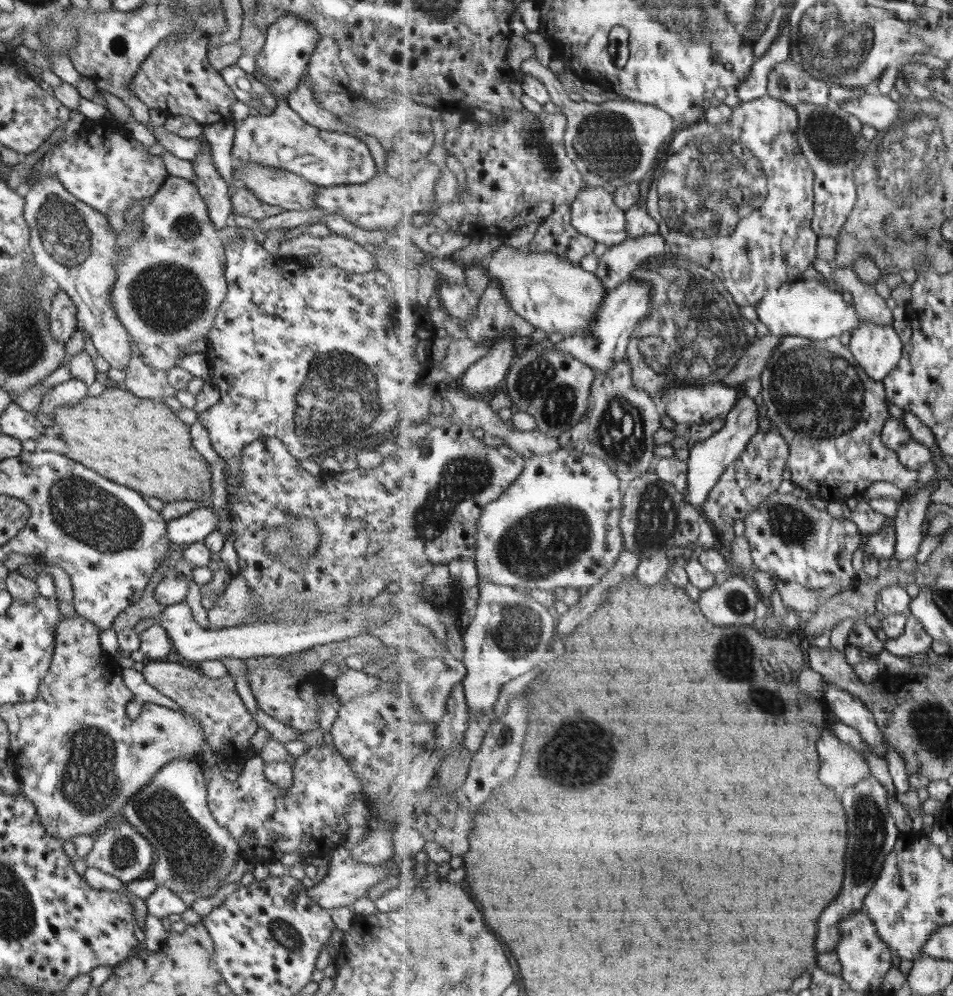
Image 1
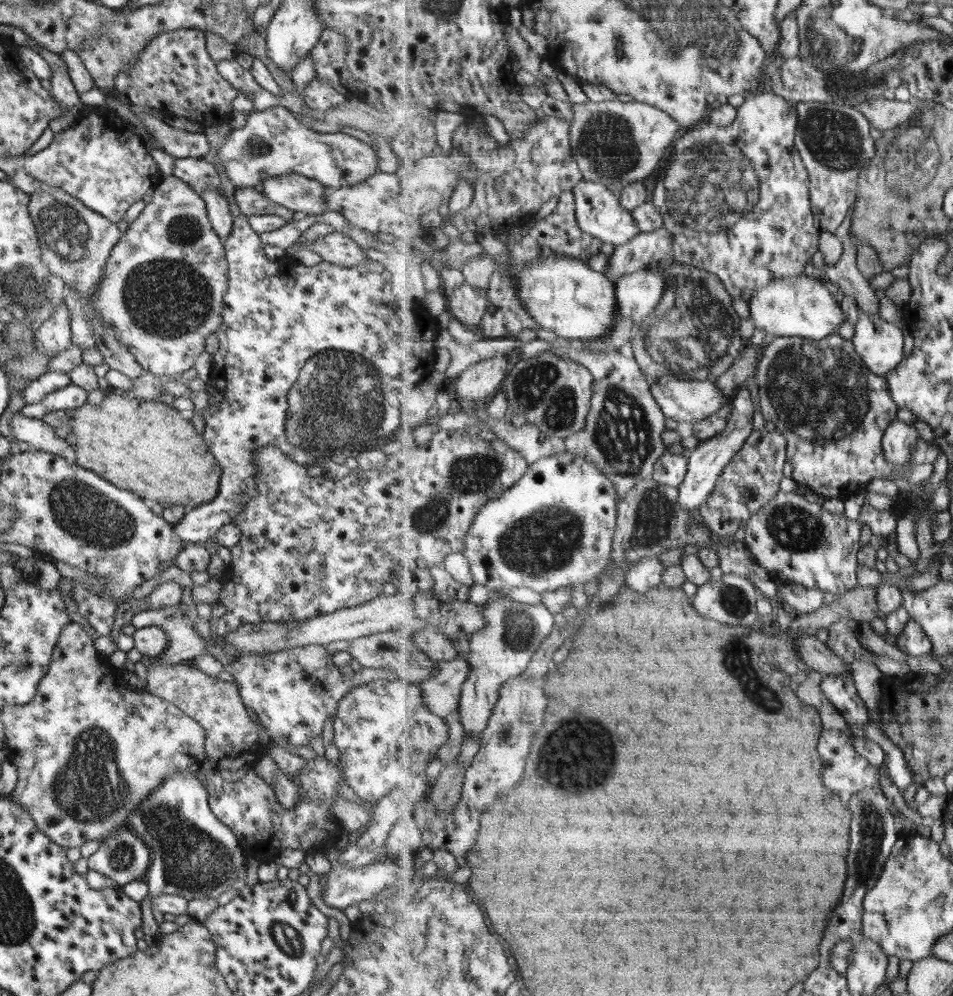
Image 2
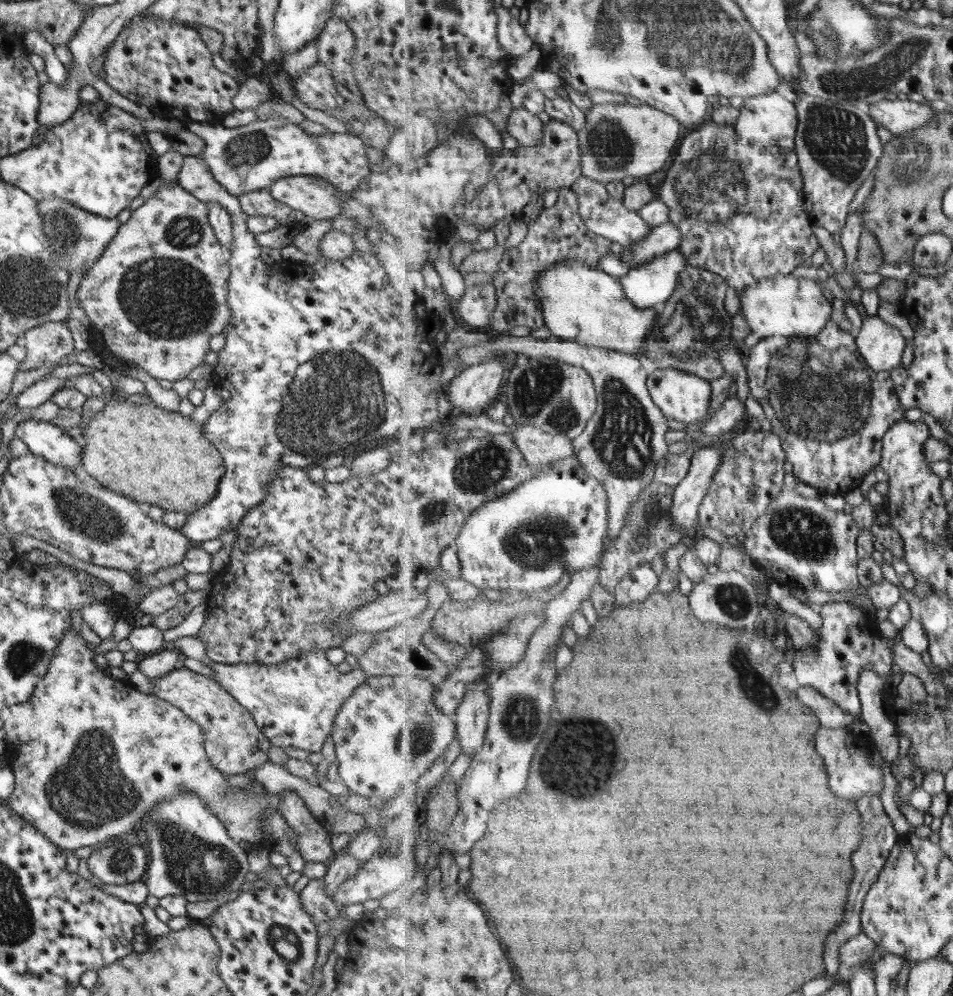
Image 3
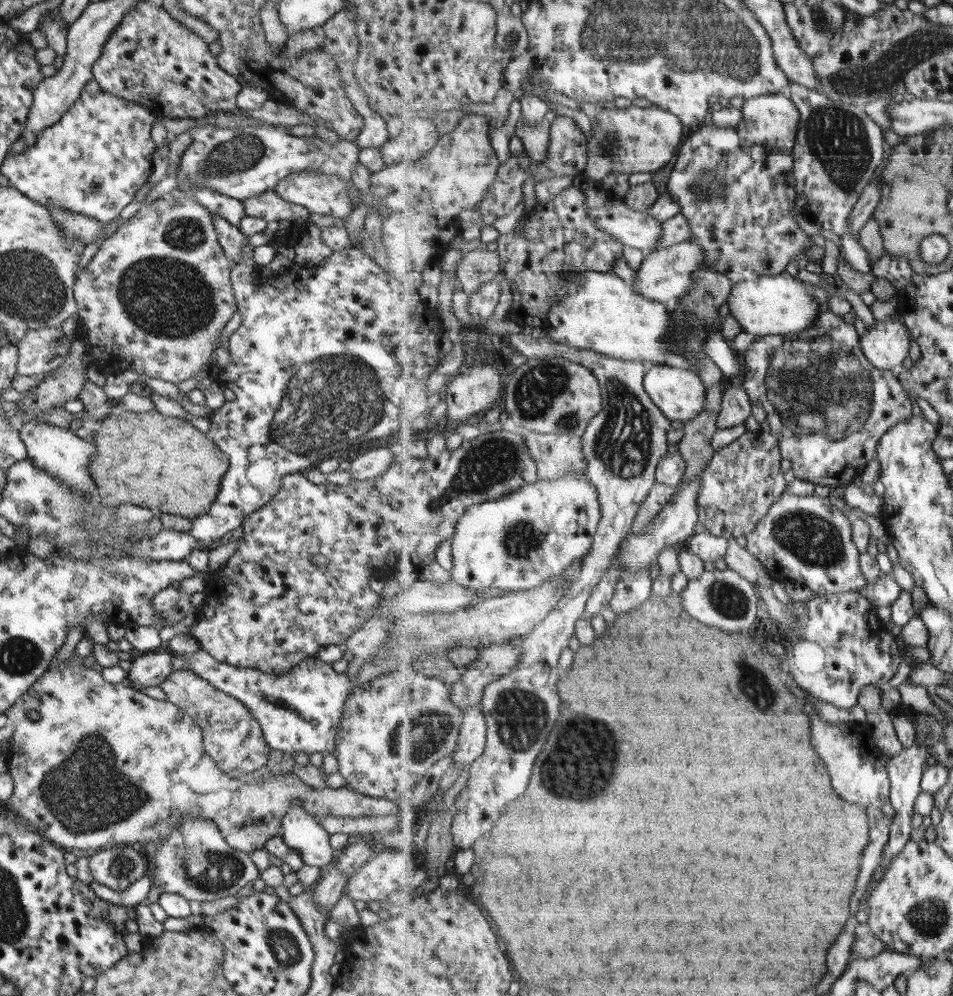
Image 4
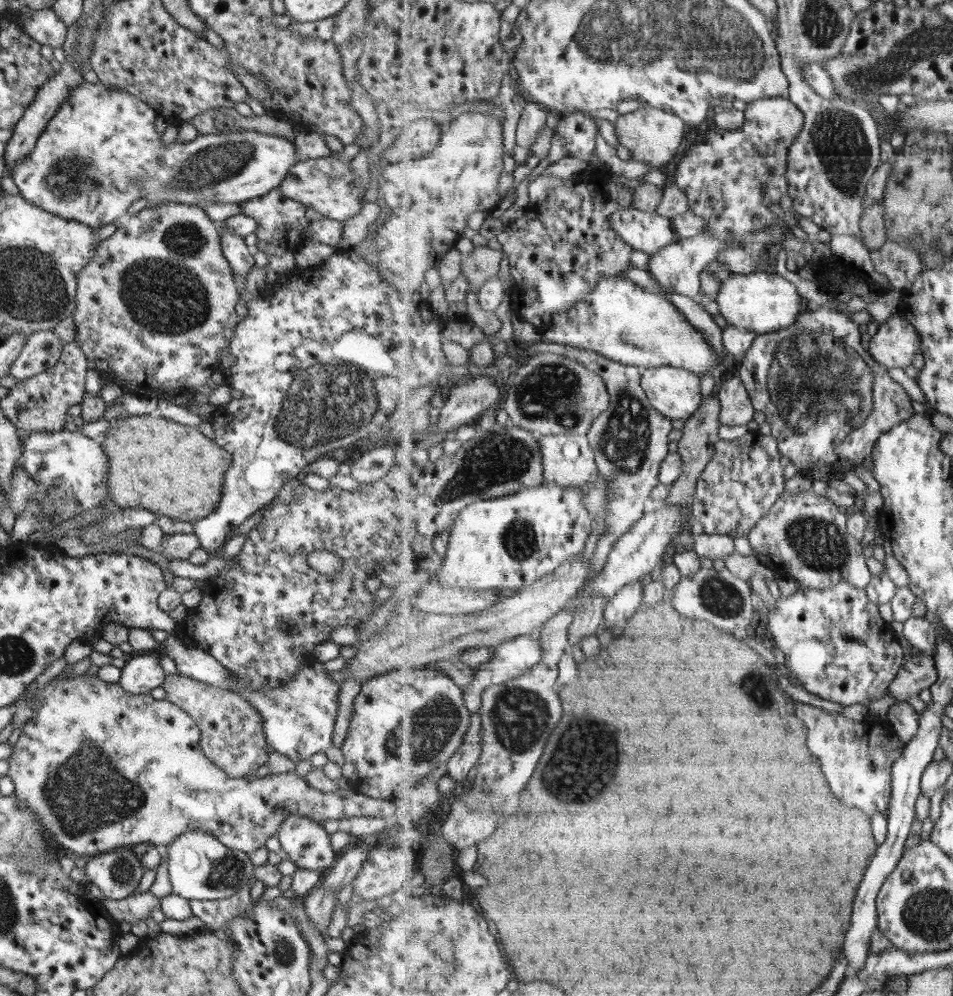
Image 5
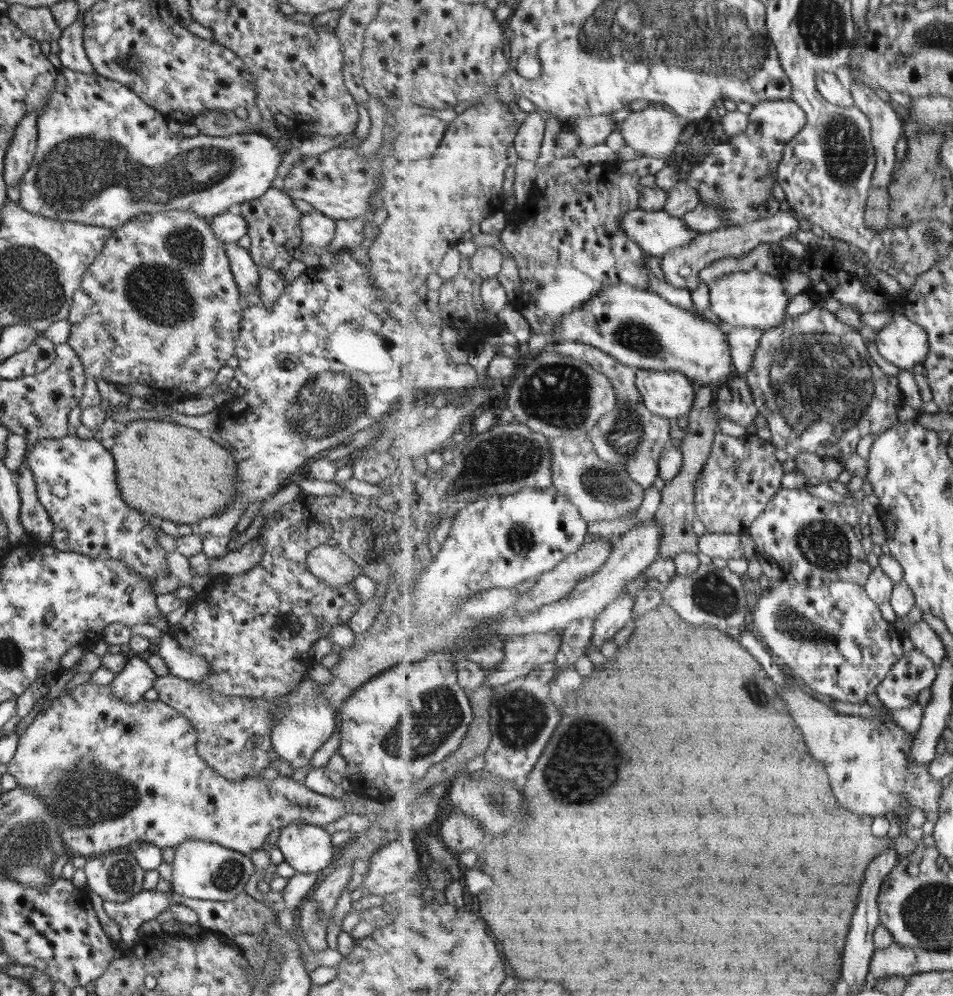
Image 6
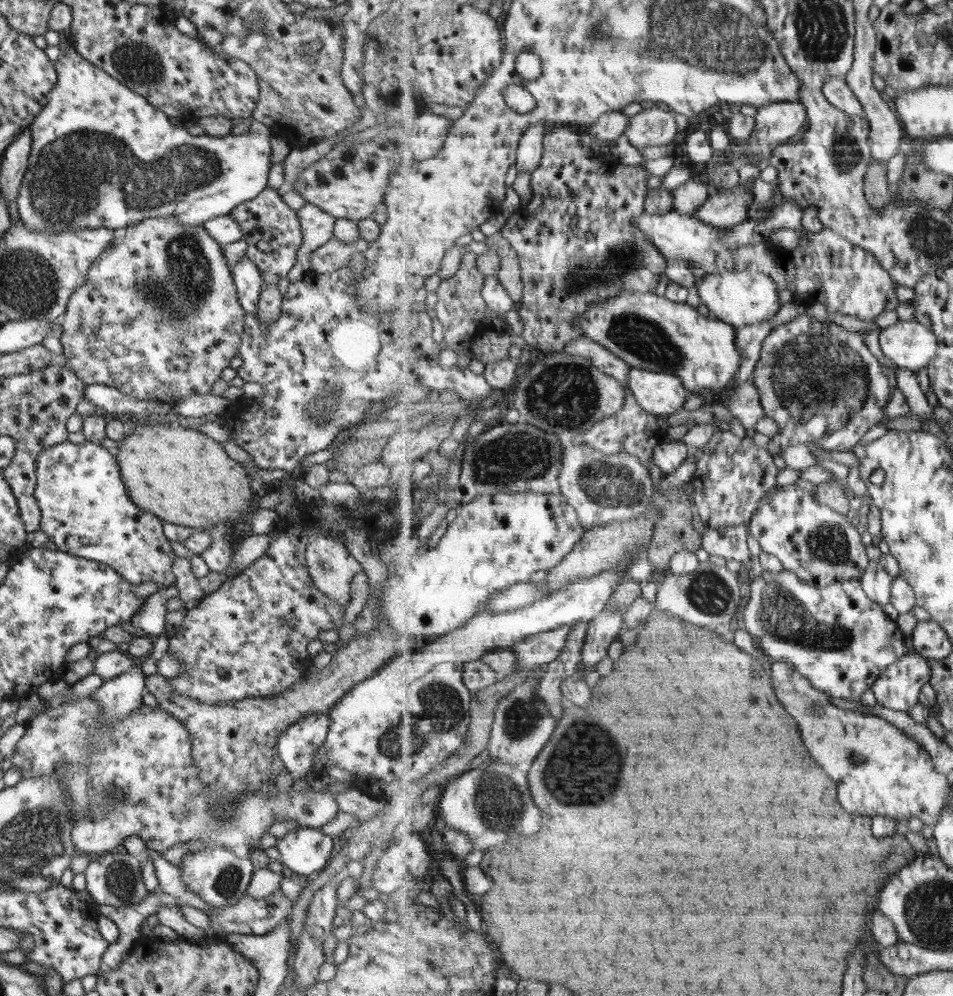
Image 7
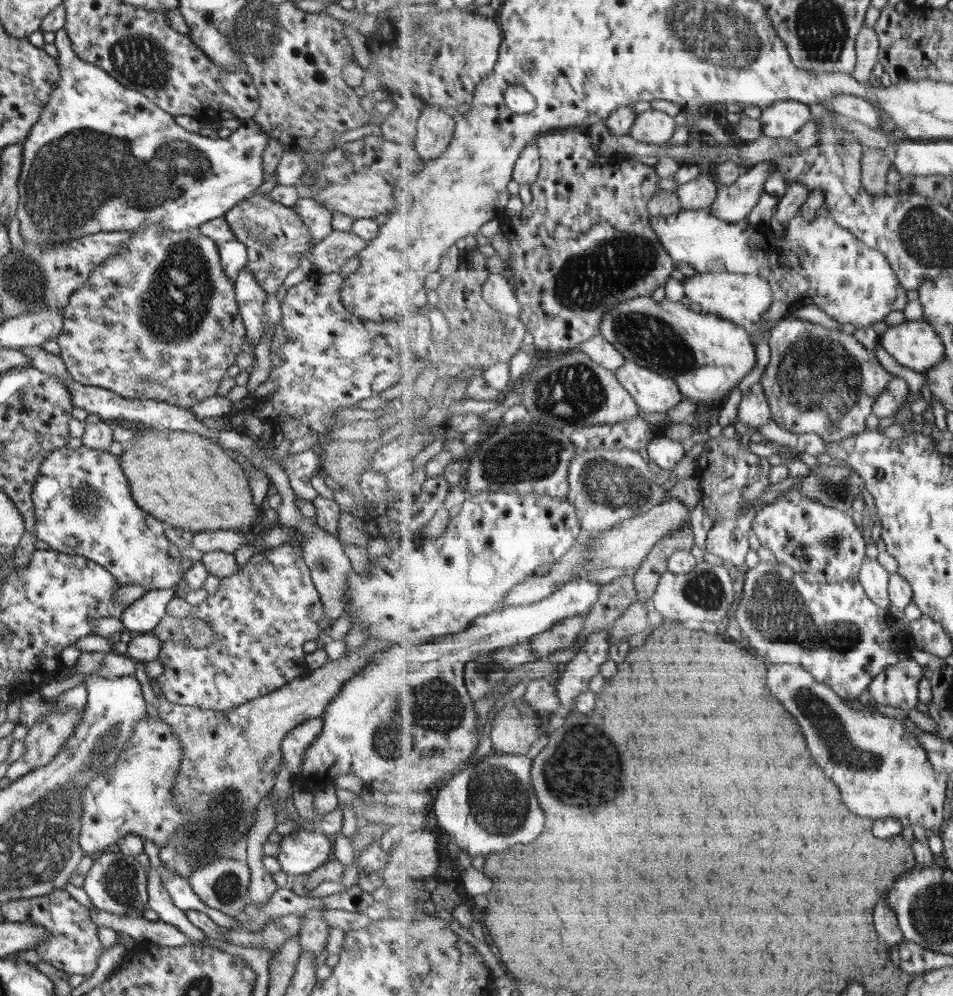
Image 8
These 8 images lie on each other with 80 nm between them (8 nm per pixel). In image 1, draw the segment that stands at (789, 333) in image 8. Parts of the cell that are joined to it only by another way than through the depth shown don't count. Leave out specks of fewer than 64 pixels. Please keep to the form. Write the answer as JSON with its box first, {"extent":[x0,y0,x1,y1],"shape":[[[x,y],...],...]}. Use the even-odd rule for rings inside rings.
{"extent":[761,336,919,501],"shape":[[[784,336],[781,344],[777,346],[775,354],[771,356],[767,363],[767,368],[761,374],[762,379],[762,393],[764,398],[765,413],[771,424],[774,424],[779,432],[786,438],[790,446],[790,455],[787,461],[788,477],[793,484],[797,486],[800,492],[810,492],[812,495],[817,495],[822,500],[826,501],[843,501],[845,498],[864,494],[873,483],[888,482],[895,483],[903,490],[906,488],[913,488],[917,486],[919,480],[919,472],[911,470],[905,463],[900,461],[895,450],[888,447],[882,439],[882,431],[885,423],[892,417],[889,412],[888,392],[884,381],[878,381],[866,374],[864,368],[857,362],[856,357],[852,354],[850,346],[841,344],[838,338],[829,340],[810,340],[807,336]]]}

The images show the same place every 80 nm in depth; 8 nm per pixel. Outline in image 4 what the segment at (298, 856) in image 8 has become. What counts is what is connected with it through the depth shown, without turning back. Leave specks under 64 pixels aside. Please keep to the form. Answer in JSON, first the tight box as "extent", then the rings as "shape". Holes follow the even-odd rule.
{"extent":[279,806,336,869],"shape":[[[300,806],[286,810],[279,830],[283,842],[295,850],[303,865],[326,869],[335,861],[336,852],[328,843],[330,835]]]}

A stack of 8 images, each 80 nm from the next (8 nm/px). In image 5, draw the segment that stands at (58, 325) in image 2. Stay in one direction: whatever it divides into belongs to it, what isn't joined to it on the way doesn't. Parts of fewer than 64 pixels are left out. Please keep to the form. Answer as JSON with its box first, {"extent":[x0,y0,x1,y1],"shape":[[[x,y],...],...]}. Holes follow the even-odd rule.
{"extent":[8,330,63,380],"shape":[[[39,330],[27,335],[25,345],[8,368],[8,375],[19,380],[45,372],[61,355],[63,341],[53,330]]]}

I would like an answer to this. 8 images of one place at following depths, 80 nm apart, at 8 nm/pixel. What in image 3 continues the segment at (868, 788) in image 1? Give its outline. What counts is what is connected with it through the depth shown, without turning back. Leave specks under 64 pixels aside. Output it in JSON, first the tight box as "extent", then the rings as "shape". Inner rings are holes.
{"extent":[825,794,899,978],"shape":[[[866,794],[863,798],[857,800],[856,804],[861,812],[863,828],[865,828],[865,830],[863,830],[861,848],[853,854],[853,864],[855,864],[857,874],[855,874],[855,880],[853,880],[853,884],[851,884],[851,896],[849,896],[849,904],[847,904],[847,910],[849,910],[849,912],[845,914],[845,920],[839,924],[839,928],[829,936],[829,942],[827,942],[827,948],[825,948],[825,964],[827,964],[825,974],[828,975],[828,978],[833,978],[840,974],[841,947],[845,946],[850,938],[863,932],[862,910],[866,896],[872,889],[872,886],[879,882],[880,872],[886,865],[893,847],[899,840],[897,830],[893,828],[893,820],[887,816],[879,794]]]}

